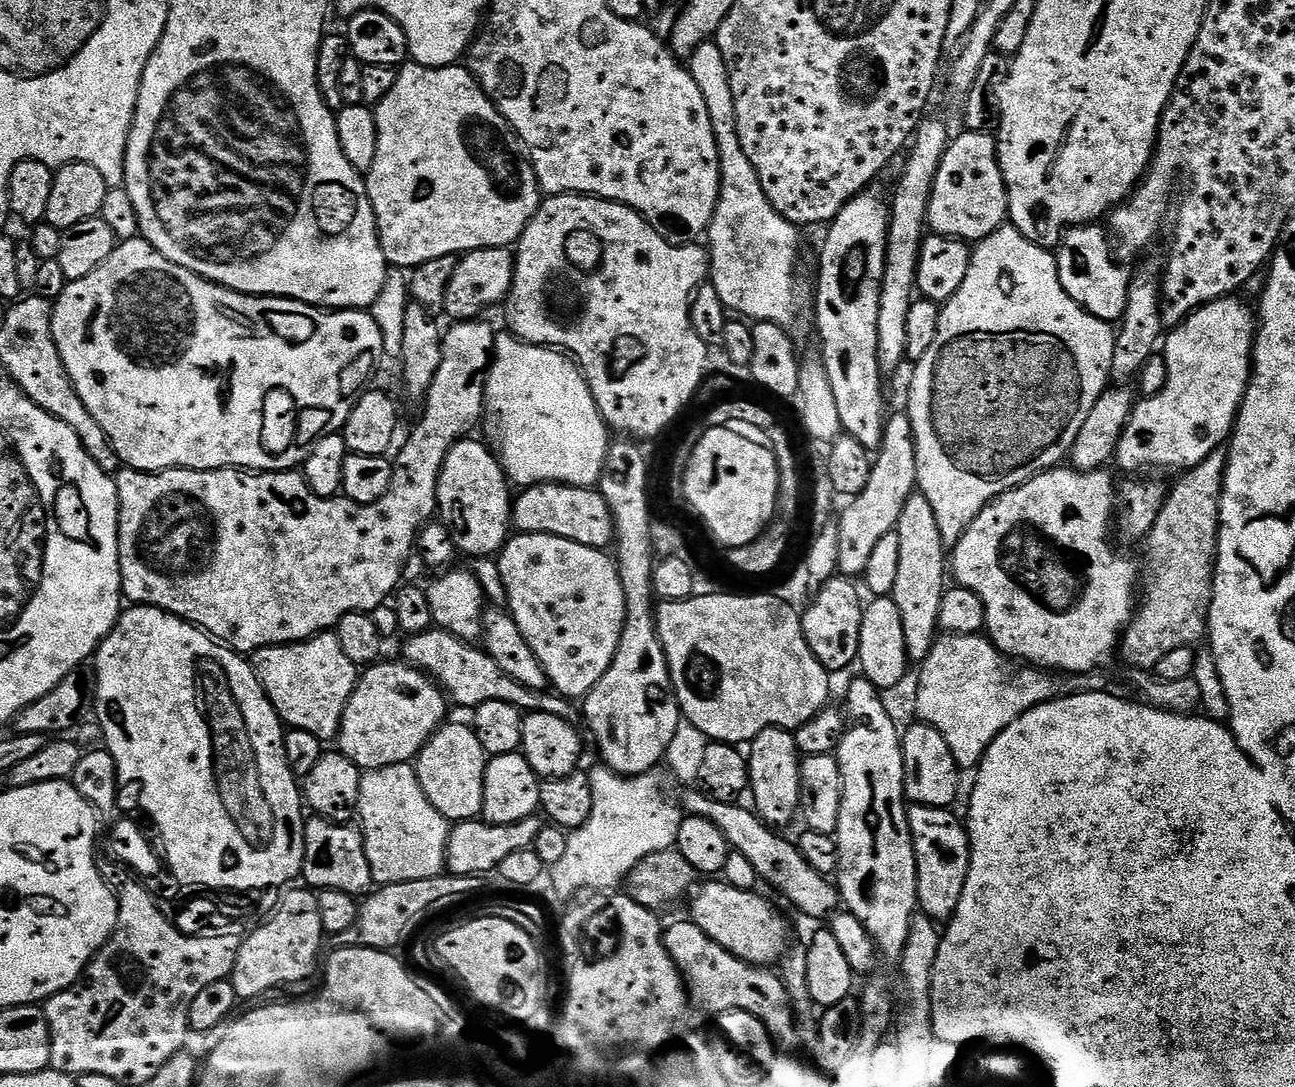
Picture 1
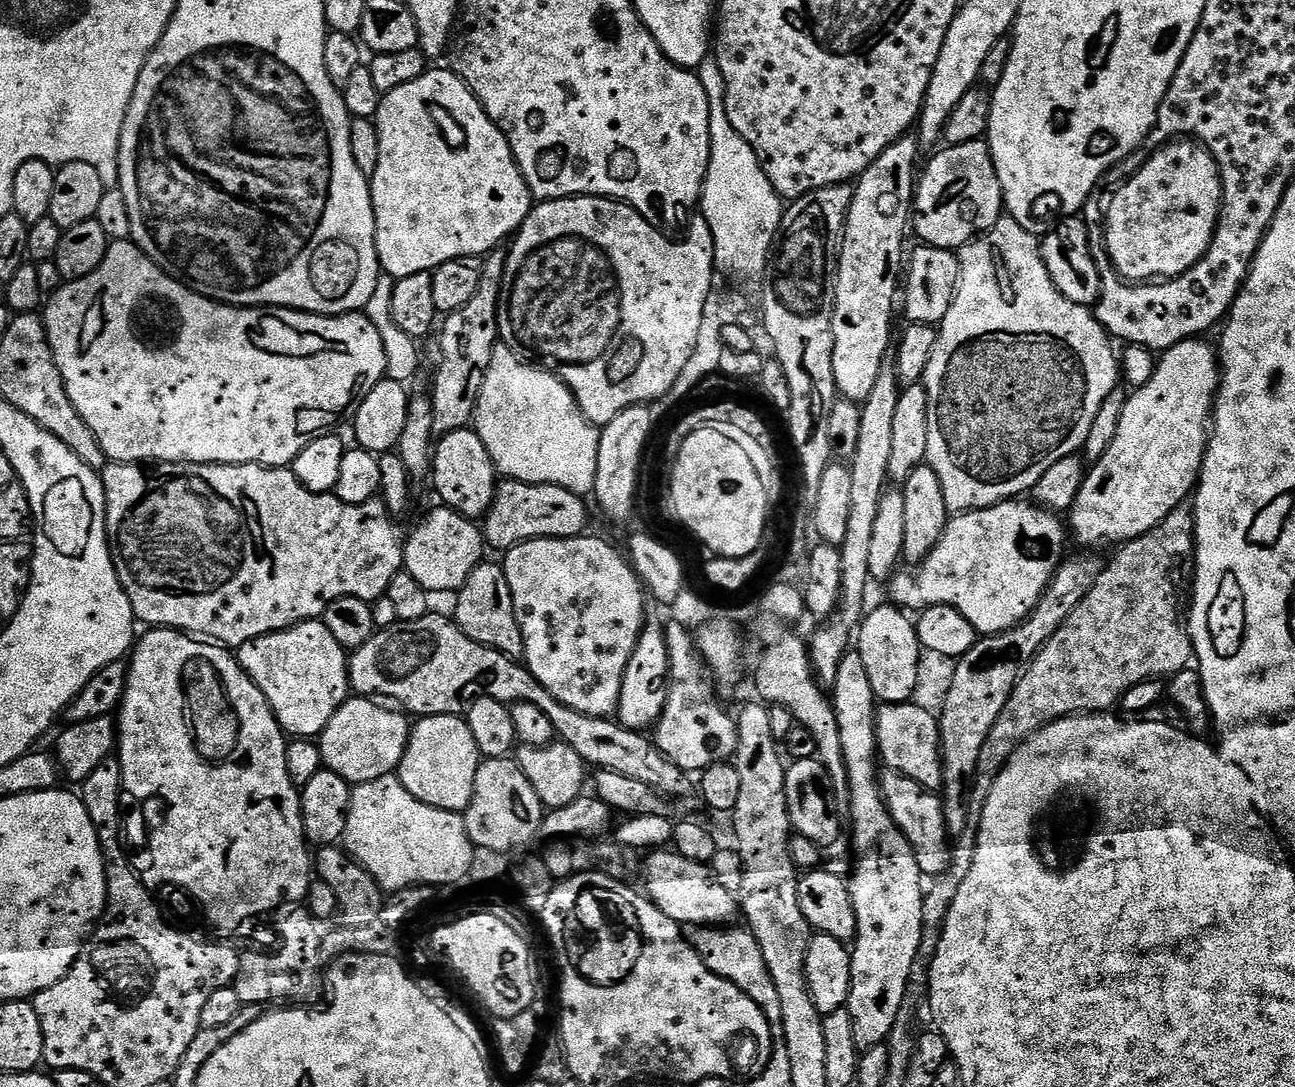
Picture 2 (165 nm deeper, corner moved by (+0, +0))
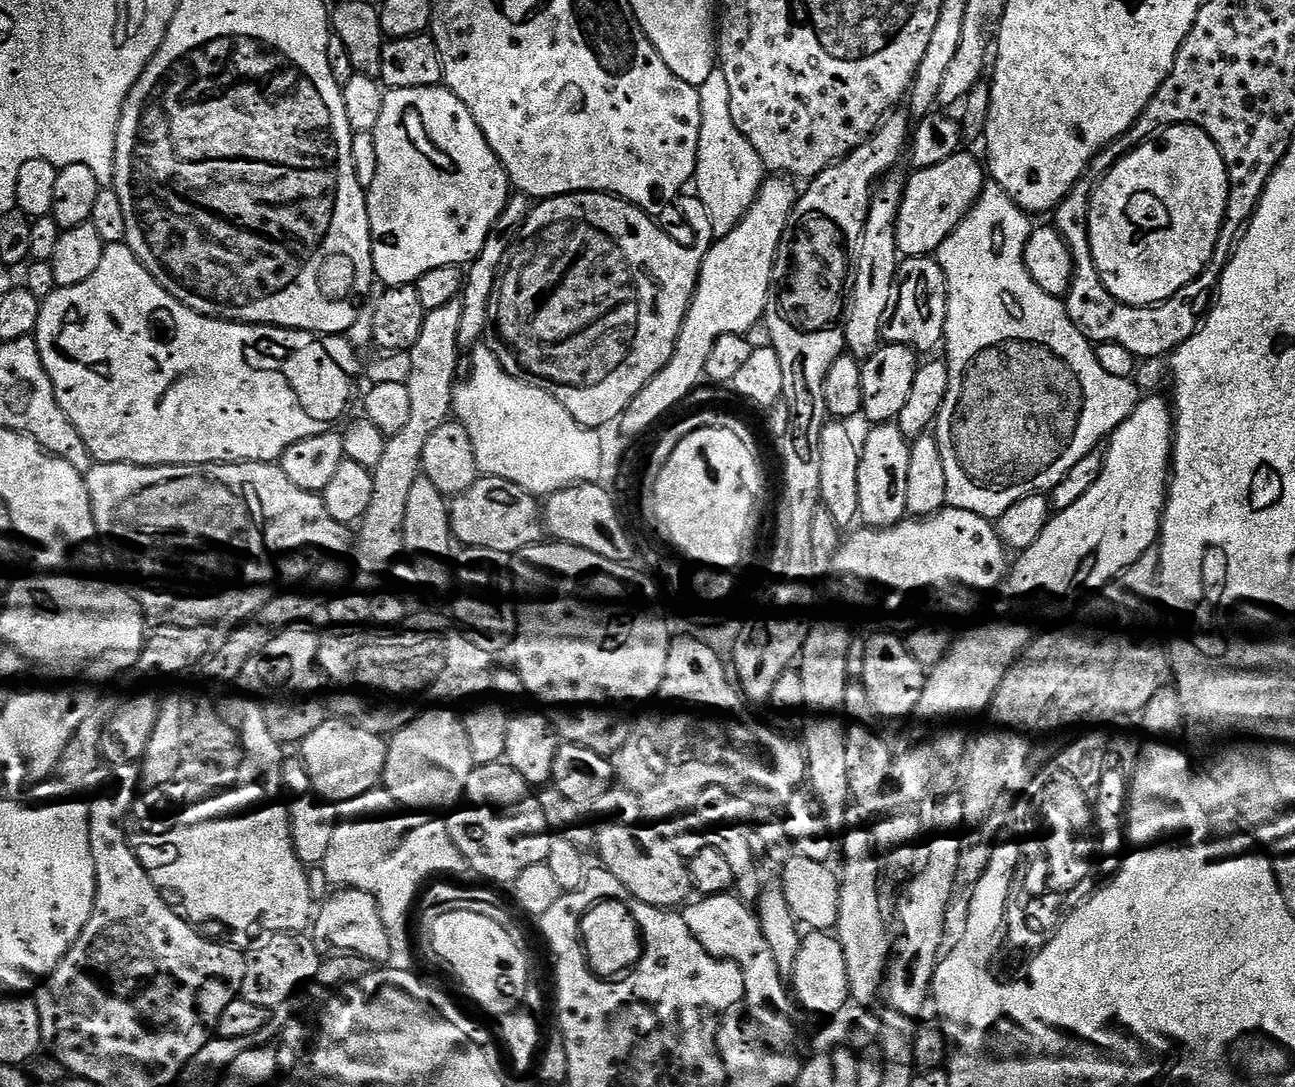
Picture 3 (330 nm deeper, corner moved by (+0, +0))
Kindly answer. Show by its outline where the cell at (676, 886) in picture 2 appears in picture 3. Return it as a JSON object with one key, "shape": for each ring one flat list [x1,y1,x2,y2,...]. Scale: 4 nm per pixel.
{"shape":[[619,822,605,824,608,825,596,836,596,848,604,863,601,864,603,871,614,874,614,878,618,878,618,882,626,886,630,895,655,908,669,910,683,905,689,899,687,896,693,895,692,879,686,861,670,847,670,842,655,827]]}

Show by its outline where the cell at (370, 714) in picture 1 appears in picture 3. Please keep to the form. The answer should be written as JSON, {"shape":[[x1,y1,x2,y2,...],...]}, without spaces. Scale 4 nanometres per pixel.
{"shape":[[344,718,325,719,298,748,310,774,312,792,322,800,330,800,339,806,345,800,353,800,362,794,371,792,384,779,388,740,379,732,360,728]]}

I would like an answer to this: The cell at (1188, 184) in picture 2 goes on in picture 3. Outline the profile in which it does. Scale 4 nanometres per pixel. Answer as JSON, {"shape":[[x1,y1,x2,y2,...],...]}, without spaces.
{"shape":[[1176,124,1161,129,1151,140,1141,143,1132,152,1121,156,1120,160,1112,167,1107,175,1097,184,1091,196,1091,206,1088,208,1088,237,1091,242,1092,257,1095,266,1099,271,1100,280,1116,300,1126,305,1136,307,1158,306,1191,282,1194,278,1204,272,1210,258,1217,246,1217,239,1220,236,1221,226,1224,224,1225,210,1229,200,1229,174,1226,170,1225,160,1205,131,1193,124]]}

